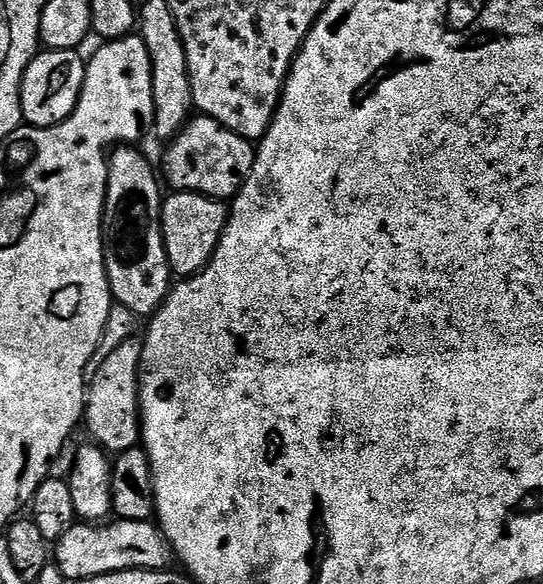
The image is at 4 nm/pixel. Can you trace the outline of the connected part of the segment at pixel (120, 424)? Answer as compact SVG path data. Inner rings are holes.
M126 338L102 363L97 363L88 382L84 430L91 434L93 441L111 455L123 454L125 450L135 449L140 442L140 419L138 417L138 373L142 371L142 338Z

